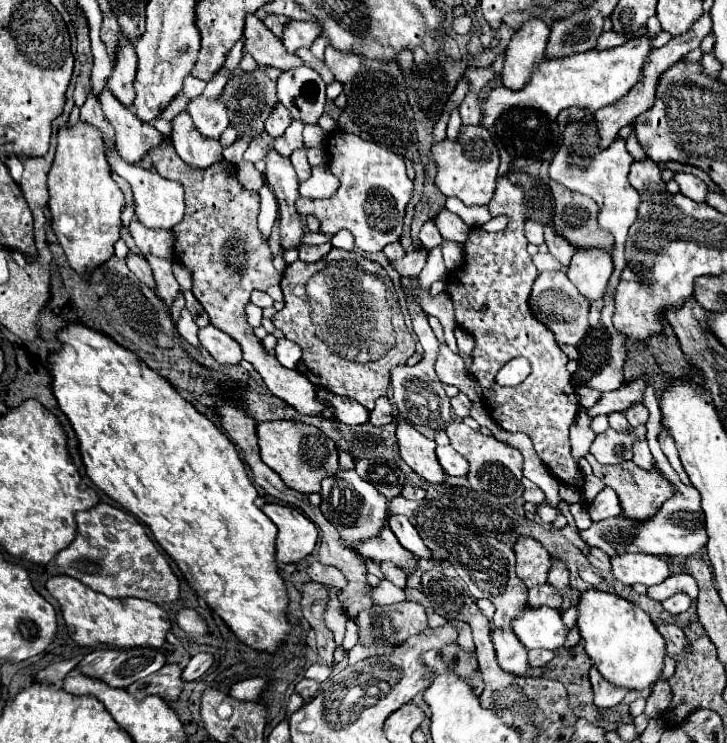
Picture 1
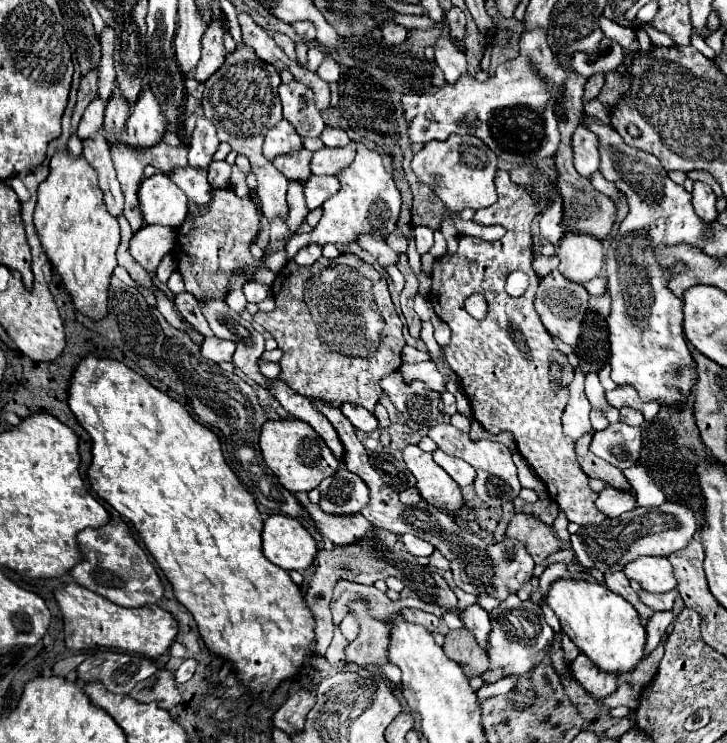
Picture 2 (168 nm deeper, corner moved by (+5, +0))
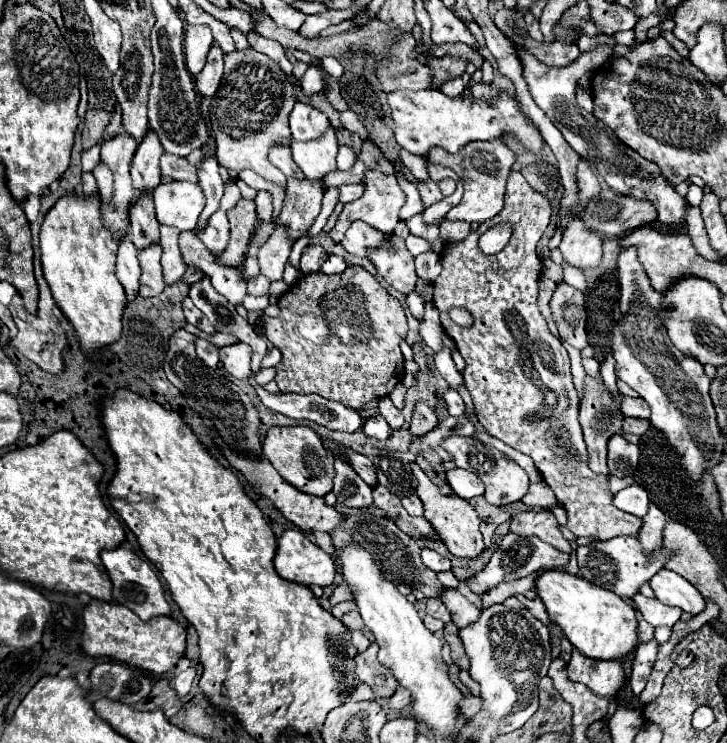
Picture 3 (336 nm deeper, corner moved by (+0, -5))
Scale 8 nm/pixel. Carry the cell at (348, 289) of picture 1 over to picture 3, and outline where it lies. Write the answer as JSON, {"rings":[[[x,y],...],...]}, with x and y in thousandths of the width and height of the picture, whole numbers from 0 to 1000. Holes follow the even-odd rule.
{"rings":[[[477,358],[475,366],[455,371],[444,366],[422,369],[387,396],[381,412],[387,417],[381,428],[359,425],[356,431],[362,433],[362,450],[389,476],[387,487],[378,493],[378,514],[384,520],[384,528],[442,530],[494,552],[510,538],[532,533],[554,511],[557,498],[554,476],[549,468],[552,458],[557,458],[560,450],[560,428],[554,412],[502,361]]]}

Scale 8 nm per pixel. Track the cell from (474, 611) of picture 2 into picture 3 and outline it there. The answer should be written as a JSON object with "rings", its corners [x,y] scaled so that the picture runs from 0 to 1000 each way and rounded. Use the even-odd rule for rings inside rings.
{"rings":[[[615,791],[607,799],[607,808],[618,818],[618,824],[623,826],[623,837],[631,845],[642,845],[642,843],[653,840],[653,834],[659,834],[659,829],[662,829],[662,821],[623,791]]]}

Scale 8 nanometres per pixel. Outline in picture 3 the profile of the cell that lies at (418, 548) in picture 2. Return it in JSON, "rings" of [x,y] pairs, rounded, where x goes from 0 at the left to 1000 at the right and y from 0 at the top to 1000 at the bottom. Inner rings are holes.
{"rings":[[[582,738],[579,740],[579,754],[582,754],[582,759],[587,764],[593,764],[598,770],[607,770],[607,767],[618,767],[620,764],[620,754],[618,751],[609,751],[607,746],[601,746],[593,738]]]}

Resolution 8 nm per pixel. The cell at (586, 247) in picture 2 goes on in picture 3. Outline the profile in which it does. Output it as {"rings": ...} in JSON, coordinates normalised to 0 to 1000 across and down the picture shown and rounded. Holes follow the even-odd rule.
{"rings":[[[794,293],[777,307],[769,336],[774,350],[791,361],[821,361],[829,345],[829,323]]]}

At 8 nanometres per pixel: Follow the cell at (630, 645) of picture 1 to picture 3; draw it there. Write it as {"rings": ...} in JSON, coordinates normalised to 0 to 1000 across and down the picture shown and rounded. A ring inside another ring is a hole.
{"rings":[[[752,767],[739,778],[739,802],[747,808],[755,832],[774,845],[780,861],[799,880],[816,888],[857,888],[876,872],[873,821],[840,794],[774,767]]]}

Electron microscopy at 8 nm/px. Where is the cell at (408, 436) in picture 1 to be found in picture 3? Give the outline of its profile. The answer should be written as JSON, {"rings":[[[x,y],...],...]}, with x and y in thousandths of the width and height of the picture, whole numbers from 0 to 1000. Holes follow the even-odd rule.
{"rings":[[[565,622],[565,633],[568,633],[568,638],[571,638],[574,649],[576,649],[574,668],[585,678],[585,692],[582,694],[596,705],[598,716],[607,721],[607,727],[612,729],[618,743],[626,746],[626,748],[637,748],[637,751],[659,748],[667,740],[667,735],[664,735],[664,724],[662,724],[662,716],[659,716],[662,700],[659,700],[653,684],[642,673],[631,670],[626,662],[609,668],[609,662],[604,662],[604,654],[590,646],[590,641],[576,630],[576,624]]]}

